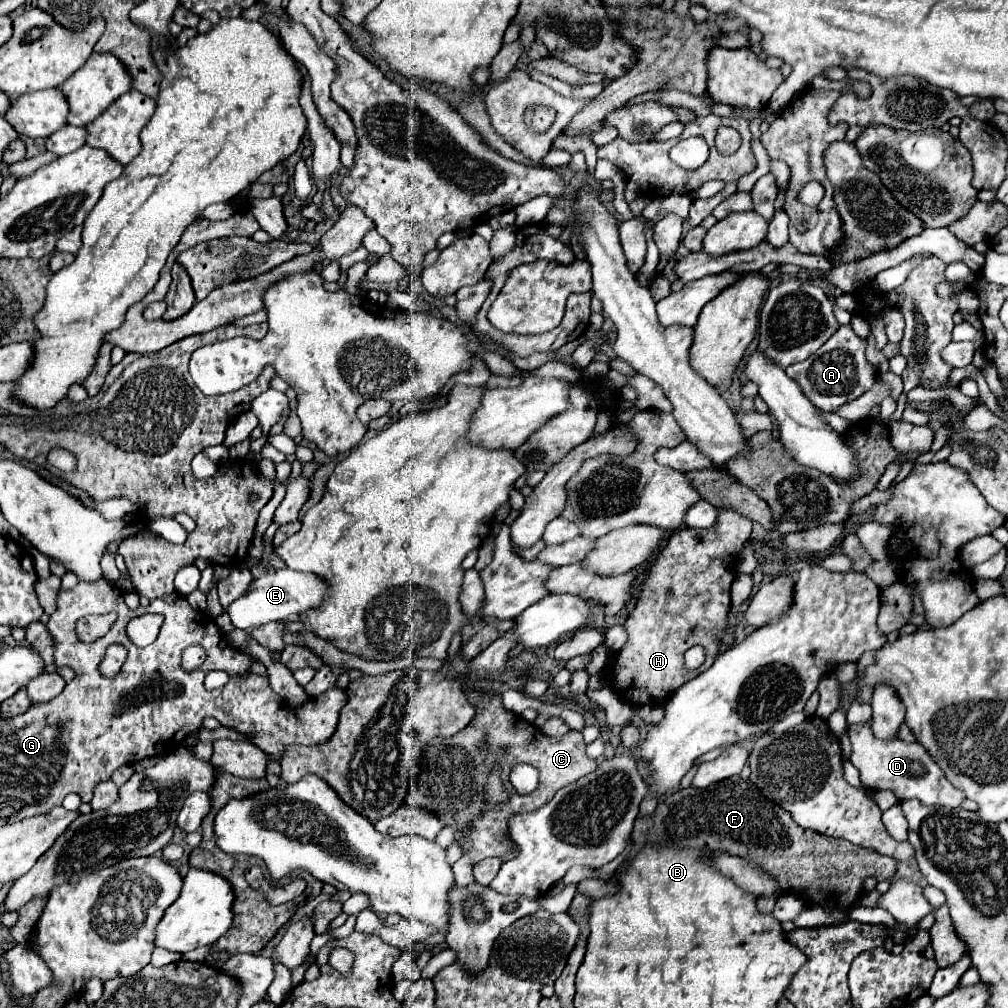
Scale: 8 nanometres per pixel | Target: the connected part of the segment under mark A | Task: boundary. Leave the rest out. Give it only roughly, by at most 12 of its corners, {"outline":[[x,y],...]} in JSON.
{"outline":[[841,325],[785,373],[817,409],[869,391],[877,369],[865,345]]}

